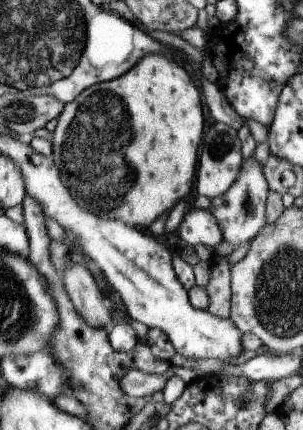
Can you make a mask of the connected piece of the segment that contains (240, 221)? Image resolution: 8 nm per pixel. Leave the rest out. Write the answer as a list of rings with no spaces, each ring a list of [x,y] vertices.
[[[253,156],[243,160],[229,189],[211,198],[207,210],[216,219],[222,240],[236,249],[257,235],[265,224],[264,211],[267,194],[267,182],[263,176],[262,165]]]

